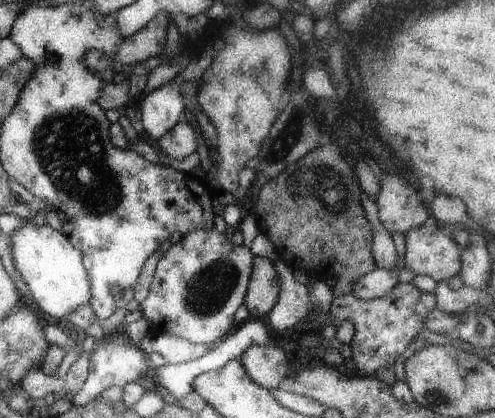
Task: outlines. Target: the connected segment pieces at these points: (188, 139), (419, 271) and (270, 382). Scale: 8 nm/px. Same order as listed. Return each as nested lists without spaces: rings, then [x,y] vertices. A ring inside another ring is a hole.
[[[181,118],[170,131],[157,139],[157,144],[165,156],[181,160],[197,151],[199,141],[198,135],[193,132],[191,126]]]
[[[424,224],[404,234],[405,250],[400,266],[415,275],[425,275],[435,282],[447,281],[459,270],[459,246],[437,230]]]
[[[271,342],[247,347],[238,358],[247,376],[267,390],[279,388],[280,382],[290,374],[285,352]]]

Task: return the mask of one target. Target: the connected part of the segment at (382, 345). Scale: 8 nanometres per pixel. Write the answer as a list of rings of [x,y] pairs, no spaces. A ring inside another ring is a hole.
[[[397,283],[383,296],[361,300],[347,295],[334,296],[329,303],[327,317],[334,328],[347,320],[353,324],[353,336],[348,342],[350,358],[359,374],[374,376],[381,369],[393,370],[397,356],[416,338],[424,326],[424,319],[435,310],[435,295],[421,292],[411,283]]]

